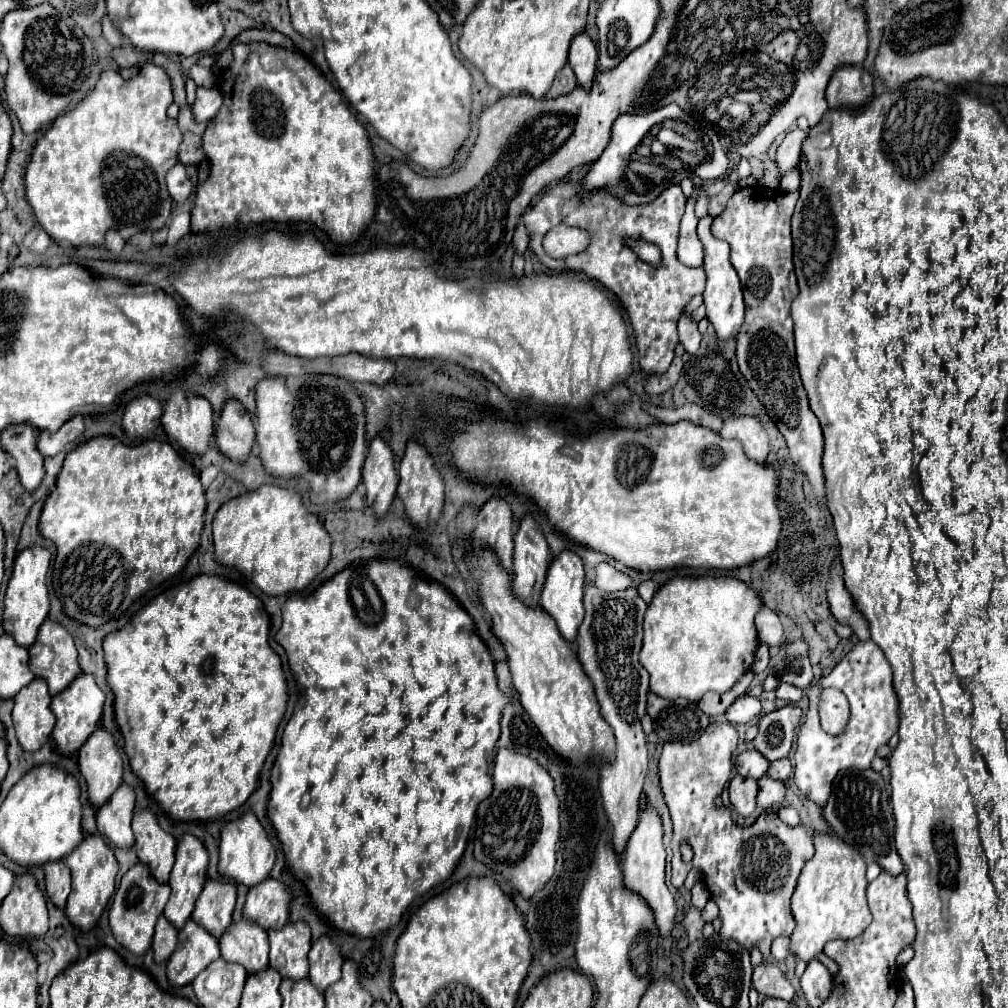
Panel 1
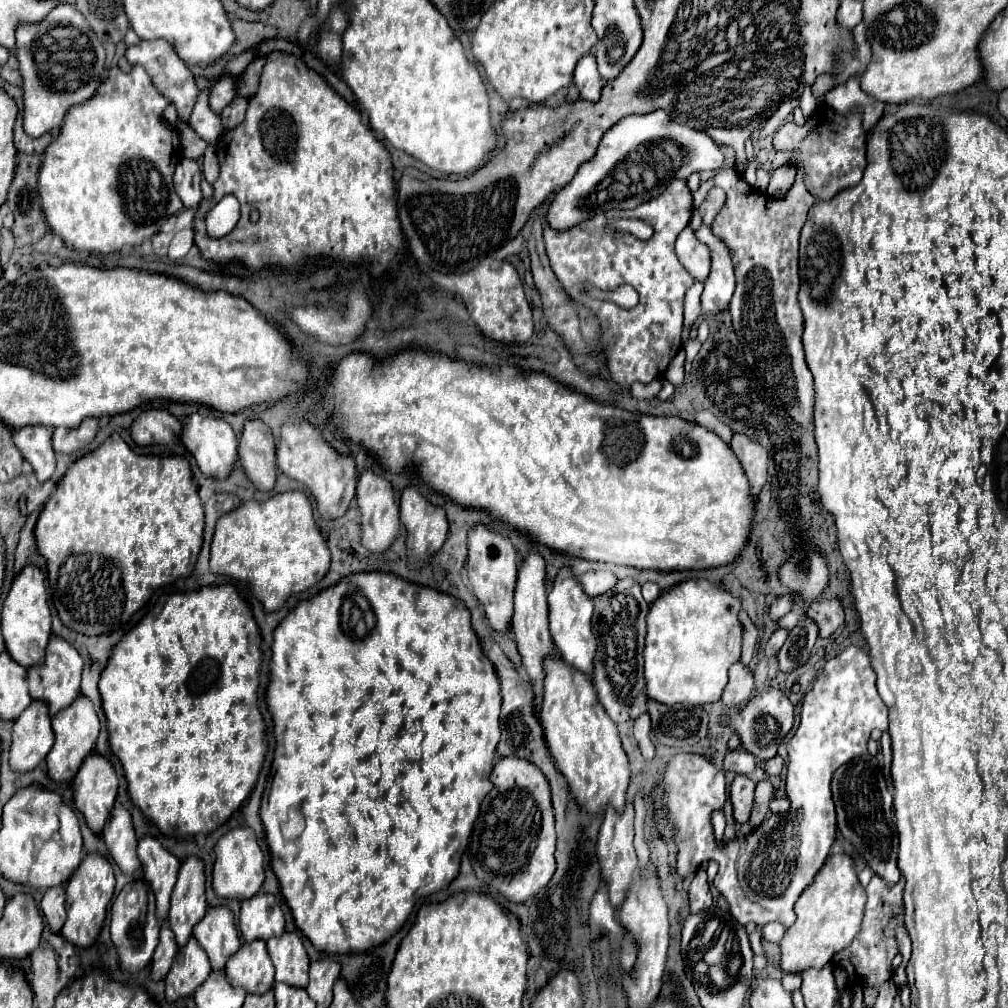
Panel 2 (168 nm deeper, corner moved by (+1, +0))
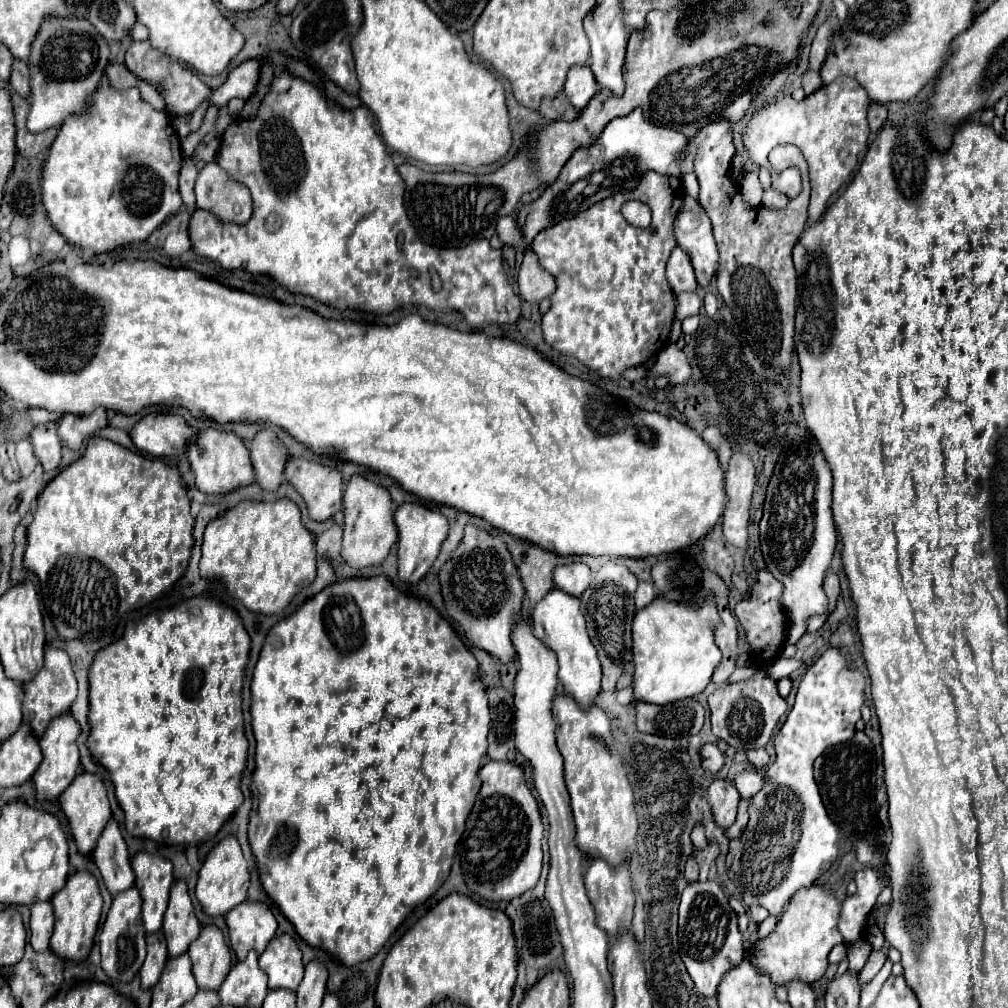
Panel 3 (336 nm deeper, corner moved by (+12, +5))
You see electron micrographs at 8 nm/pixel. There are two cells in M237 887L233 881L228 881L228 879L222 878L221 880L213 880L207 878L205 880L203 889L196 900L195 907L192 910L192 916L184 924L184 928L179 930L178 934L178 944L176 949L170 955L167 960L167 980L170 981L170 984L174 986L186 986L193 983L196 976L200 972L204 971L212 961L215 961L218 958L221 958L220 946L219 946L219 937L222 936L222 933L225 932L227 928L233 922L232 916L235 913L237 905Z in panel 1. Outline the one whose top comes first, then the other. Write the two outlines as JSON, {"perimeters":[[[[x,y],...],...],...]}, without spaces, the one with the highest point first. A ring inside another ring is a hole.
{"perimeters":[[[[207,878],[196,900],[191,918],[211,936],[219,938],[233,922],[237,905],[237,887],[233,881]]],[[[190,918],[184,924],[184,928],[179,930],[178,944],[167,960],[167,980],[174,986],[189,985],[200,972],[218,958],[221,958],[219,938],[211,936],[211,933],[199,924],[195,924],[194,919]]]]}

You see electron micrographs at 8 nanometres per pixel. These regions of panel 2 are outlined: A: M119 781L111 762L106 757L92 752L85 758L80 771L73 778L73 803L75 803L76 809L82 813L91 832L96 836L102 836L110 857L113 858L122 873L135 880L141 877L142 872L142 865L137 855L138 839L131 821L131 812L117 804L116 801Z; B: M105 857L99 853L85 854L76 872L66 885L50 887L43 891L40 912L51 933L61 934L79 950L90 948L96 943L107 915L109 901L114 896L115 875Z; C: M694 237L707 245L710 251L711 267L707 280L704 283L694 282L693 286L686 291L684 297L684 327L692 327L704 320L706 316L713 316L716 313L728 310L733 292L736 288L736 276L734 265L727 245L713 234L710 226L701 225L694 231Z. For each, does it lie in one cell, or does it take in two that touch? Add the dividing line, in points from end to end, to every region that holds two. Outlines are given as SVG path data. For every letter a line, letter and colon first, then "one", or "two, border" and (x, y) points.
A: two, border (117, 804), (112, 808), (108, 820), (101, 829), (102, 835)
B: two, border (65, 885), (66, 916), (60, 933)
C: two, border (704, 283), (700, 297), (701, 314), (697, 318), (698, 322)

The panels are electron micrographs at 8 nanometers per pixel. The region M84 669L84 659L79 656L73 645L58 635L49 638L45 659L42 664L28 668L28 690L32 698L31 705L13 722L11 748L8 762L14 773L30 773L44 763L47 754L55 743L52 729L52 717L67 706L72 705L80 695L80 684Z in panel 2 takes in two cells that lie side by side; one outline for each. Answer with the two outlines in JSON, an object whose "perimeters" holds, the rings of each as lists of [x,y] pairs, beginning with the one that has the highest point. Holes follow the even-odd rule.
{"perimeters":[[[[58,635],[49,638],[46,646],[45,659],[42,664],[28,668],[28,690],[32,700],[46,703],[50,717],[60,713],[67,706],[72,705],[80,695],[80,684],[84,669],[84,659],[79,656],[73,645]]],[[[32,700],[12,726],[9,766],[14,773],[30,773],[44,763],[55,743],[52,717],[46,703]]]]}

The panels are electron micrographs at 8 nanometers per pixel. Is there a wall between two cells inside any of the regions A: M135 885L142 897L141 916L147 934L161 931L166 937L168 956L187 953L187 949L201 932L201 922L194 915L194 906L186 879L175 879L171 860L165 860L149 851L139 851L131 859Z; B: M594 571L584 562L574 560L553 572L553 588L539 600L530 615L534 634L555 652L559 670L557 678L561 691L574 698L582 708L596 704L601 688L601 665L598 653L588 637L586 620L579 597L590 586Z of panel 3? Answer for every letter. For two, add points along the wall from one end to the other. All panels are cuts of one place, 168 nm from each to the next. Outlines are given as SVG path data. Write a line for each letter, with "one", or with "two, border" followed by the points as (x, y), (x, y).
A: two, border (175, 879), (169, 888), (167, 905), (162, 916), (161, 930)
B: two, border (553, 587), (559, 587), (567, 593), (578, 597)

